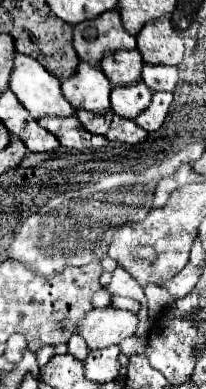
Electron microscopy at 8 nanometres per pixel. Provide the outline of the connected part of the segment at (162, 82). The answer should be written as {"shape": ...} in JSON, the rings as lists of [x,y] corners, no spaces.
{"shape":[[[146,64],[142,70],[142,80],[152,92],[172,92],[178,84],[178,68]]]}

